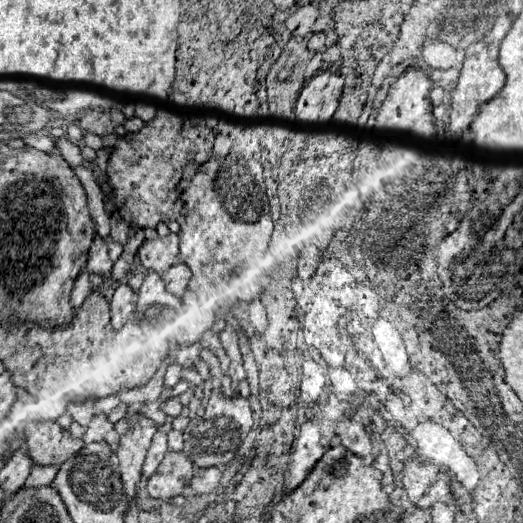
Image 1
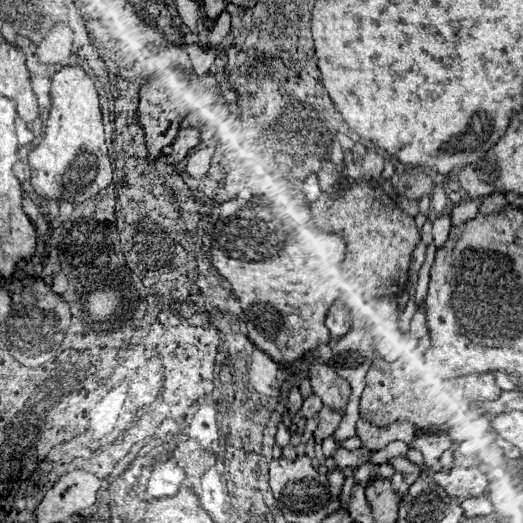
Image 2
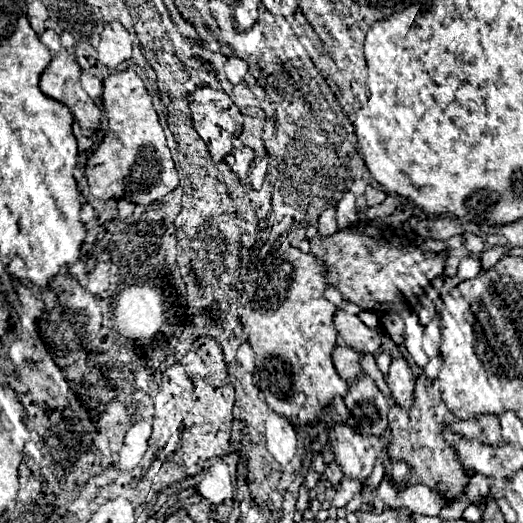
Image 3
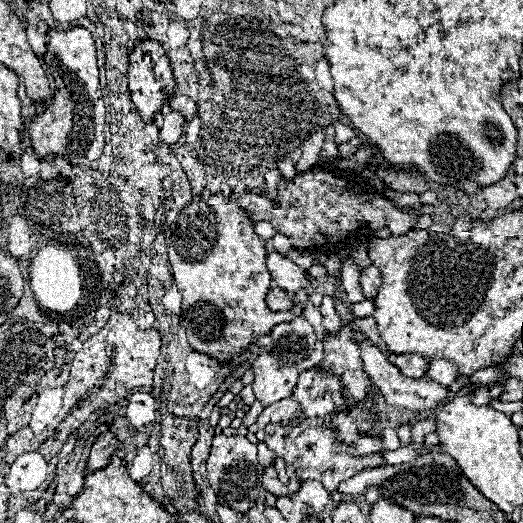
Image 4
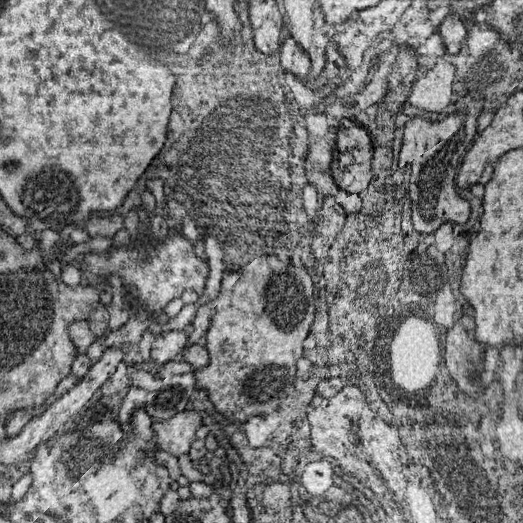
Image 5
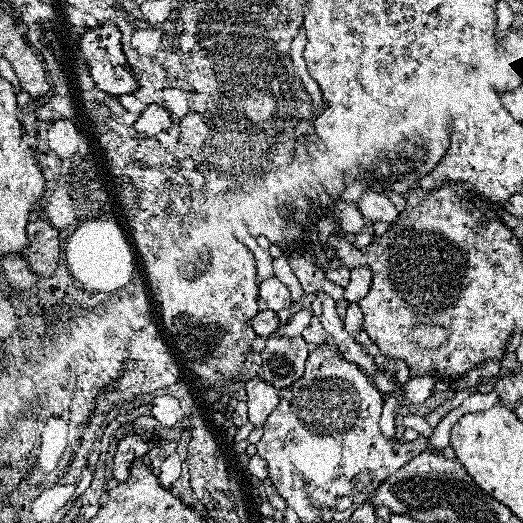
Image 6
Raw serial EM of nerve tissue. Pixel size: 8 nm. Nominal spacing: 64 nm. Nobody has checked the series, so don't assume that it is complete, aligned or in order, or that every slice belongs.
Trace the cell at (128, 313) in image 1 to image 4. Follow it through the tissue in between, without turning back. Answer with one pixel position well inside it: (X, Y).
(330, 318)

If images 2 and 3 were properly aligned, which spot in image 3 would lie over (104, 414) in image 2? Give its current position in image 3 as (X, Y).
(139, 435)

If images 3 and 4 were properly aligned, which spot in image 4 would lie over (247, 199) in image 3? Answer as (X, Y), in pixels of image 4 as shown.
(177, 166)

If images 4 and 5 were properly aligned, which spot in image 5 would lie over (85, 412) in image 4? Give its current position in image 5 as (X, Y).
(377, 498)

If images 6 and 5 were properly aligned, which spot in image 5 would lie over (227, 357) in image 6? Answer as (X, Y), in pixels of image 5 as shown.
(228, 398)

